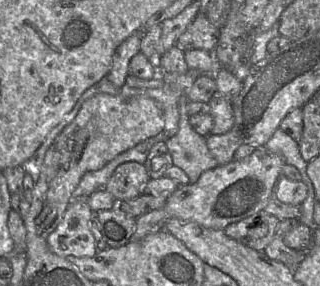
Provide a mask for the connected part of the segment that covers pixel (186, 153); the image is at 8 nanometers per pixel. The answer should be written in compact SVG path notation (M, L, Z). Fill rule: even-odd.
M183 95L179 101L179 129L175 136L166 141L172 156L173 166L183 170L190 184L198 181L201 174L219 164L206 144L206 137L196 133L190 125L188 99Z

